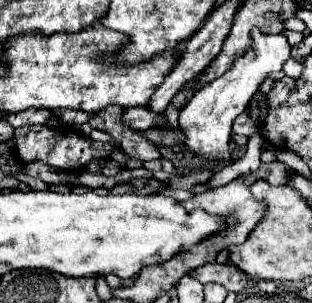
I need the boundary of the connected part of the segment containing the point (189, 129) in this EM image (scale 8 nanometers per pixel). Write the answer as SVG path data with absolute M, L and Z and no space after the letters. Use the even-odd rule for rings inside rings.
M251 30L251 46L249 50L233 62L233 66L201 90L193 94L189 104L179 114L179 124L185 134L185 146L195 154L229 160L229 140L231 140L231 124L233 120L247 108L253 94L261 88L263 80L271 72L279 72L283 62L291 56L291 46L285 34L263 34L261 30Z

